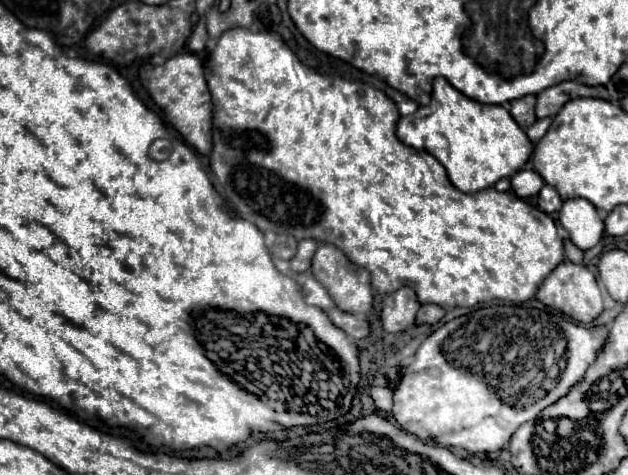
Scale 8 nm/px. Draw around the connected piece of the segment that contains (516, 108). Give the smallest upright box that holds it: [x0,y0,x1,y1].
[511,95,537,129]

